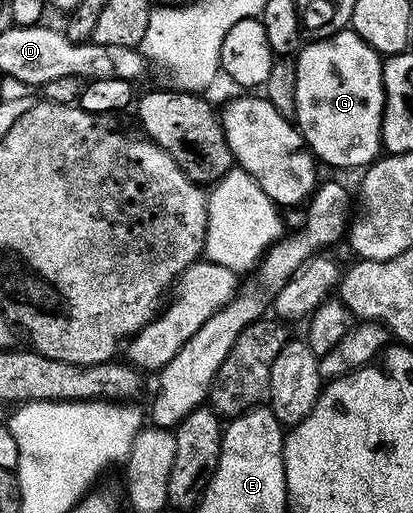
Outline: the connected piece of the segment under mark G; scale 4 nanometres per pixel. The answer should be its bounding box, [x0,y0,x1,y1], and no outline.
[293,27,385,170]

